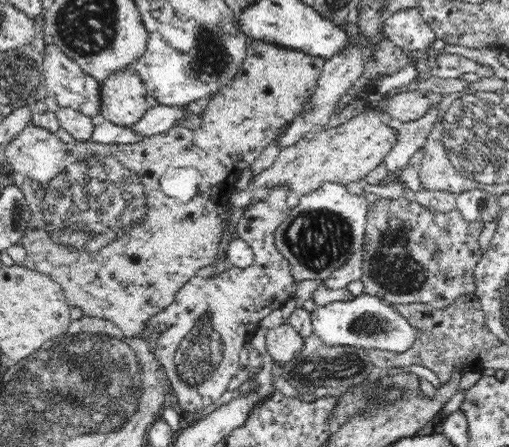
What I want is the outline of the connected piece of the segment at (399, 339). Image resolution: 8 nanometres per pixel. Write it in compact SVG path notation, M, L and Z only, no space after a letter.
M364 295L350 301L337 301L316 305L310 312L314 333L325 344L356 346L357 348L382 348L391 352L405 352L417 338L417 331L399 315L391 304L382 298Z

